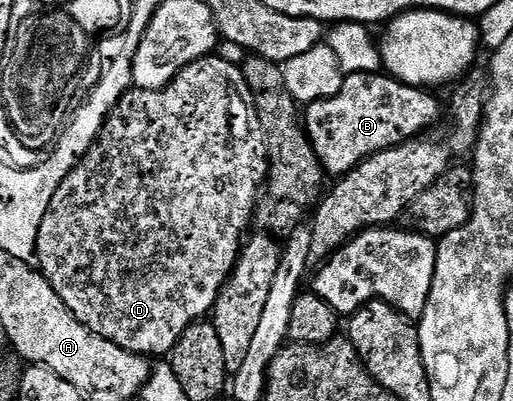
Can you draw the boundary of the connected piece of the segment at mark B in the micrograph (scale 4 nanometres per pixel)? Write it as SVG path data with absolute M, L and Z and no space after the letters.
M366 72L365 74L344 75L341 90L333 94L333 98L318 100L305 108L305 127L307 137L315 147L317 158L323 163L324 173L338 178L352 172L357 165L374 152L392 148L403 144L407 140L414 140L422 136L439 120L439 100L430 96L430 91L414 84L403 84L395 77L386 74Z

